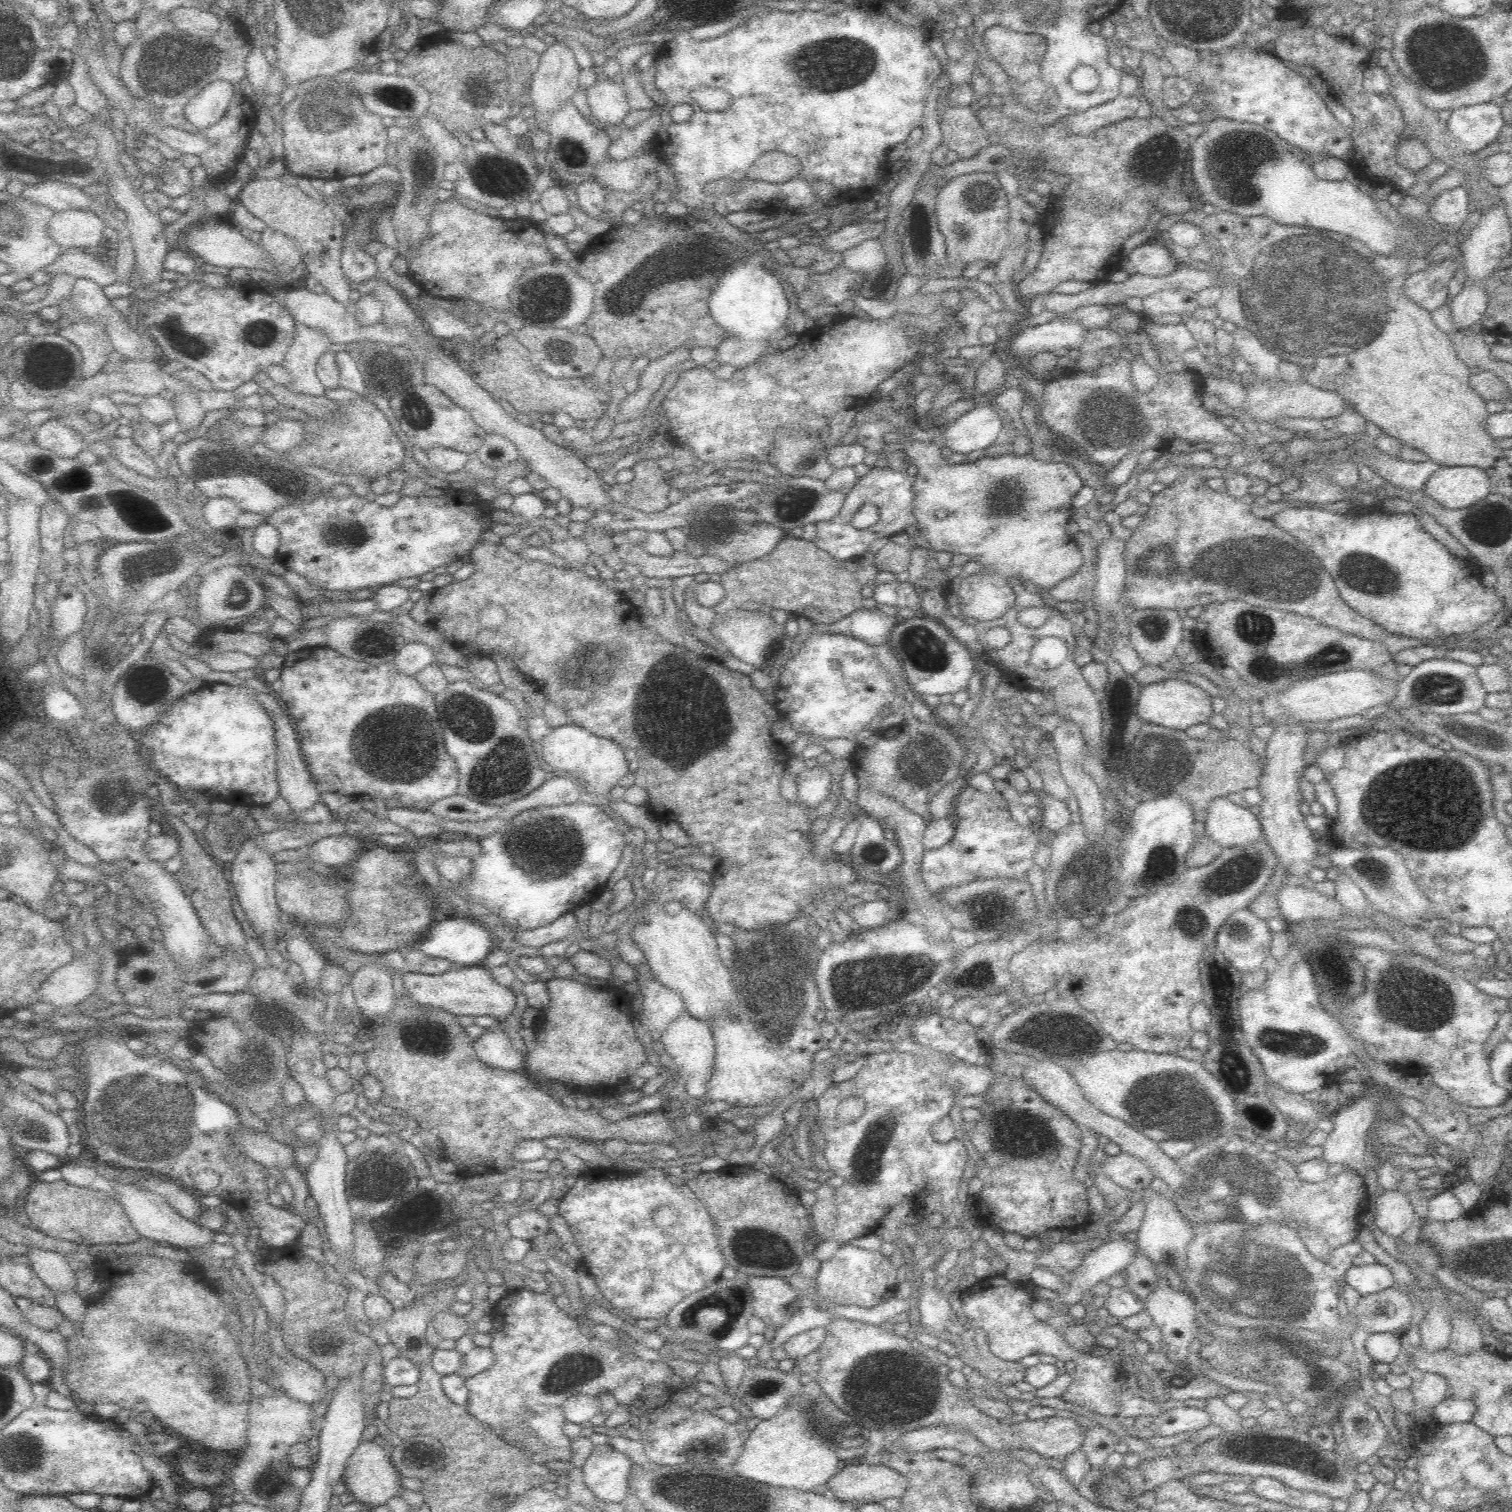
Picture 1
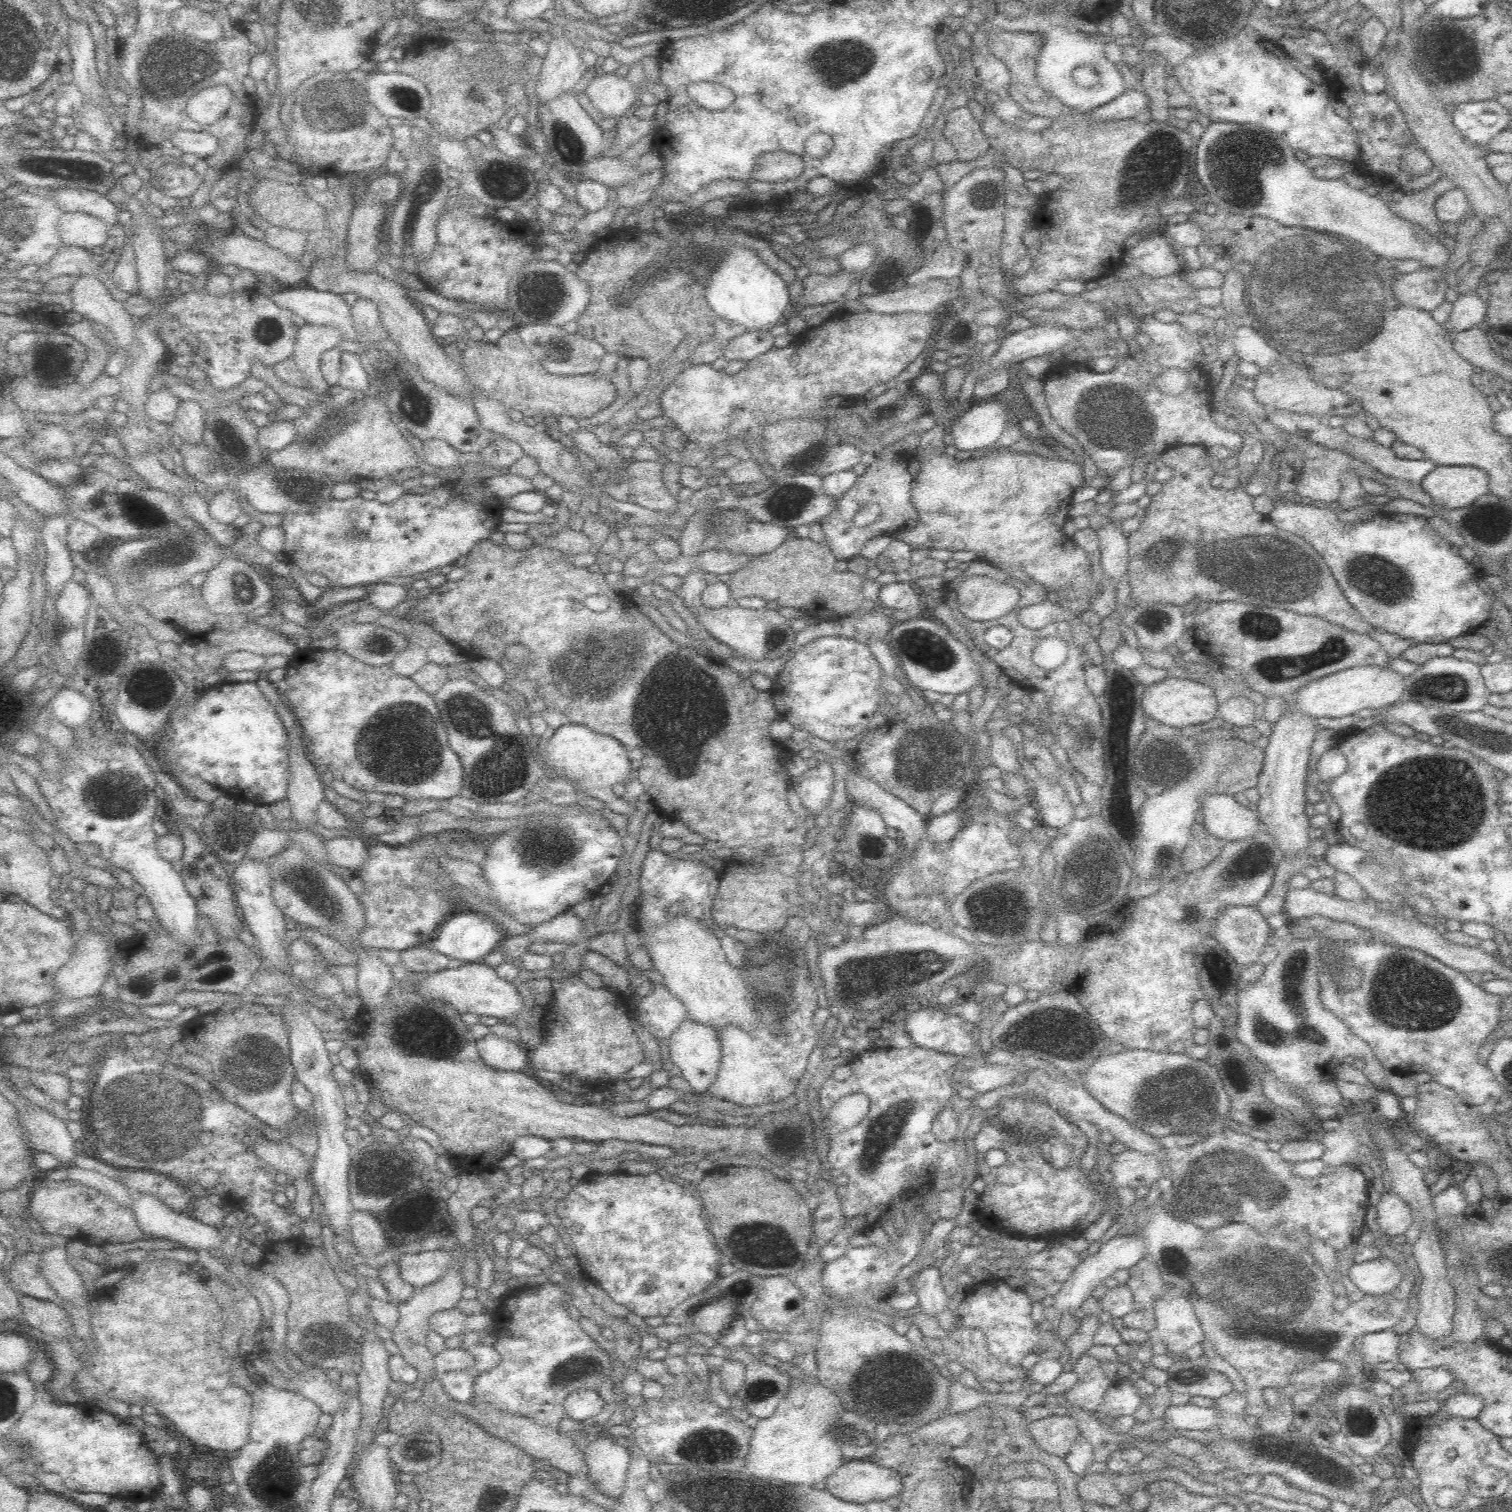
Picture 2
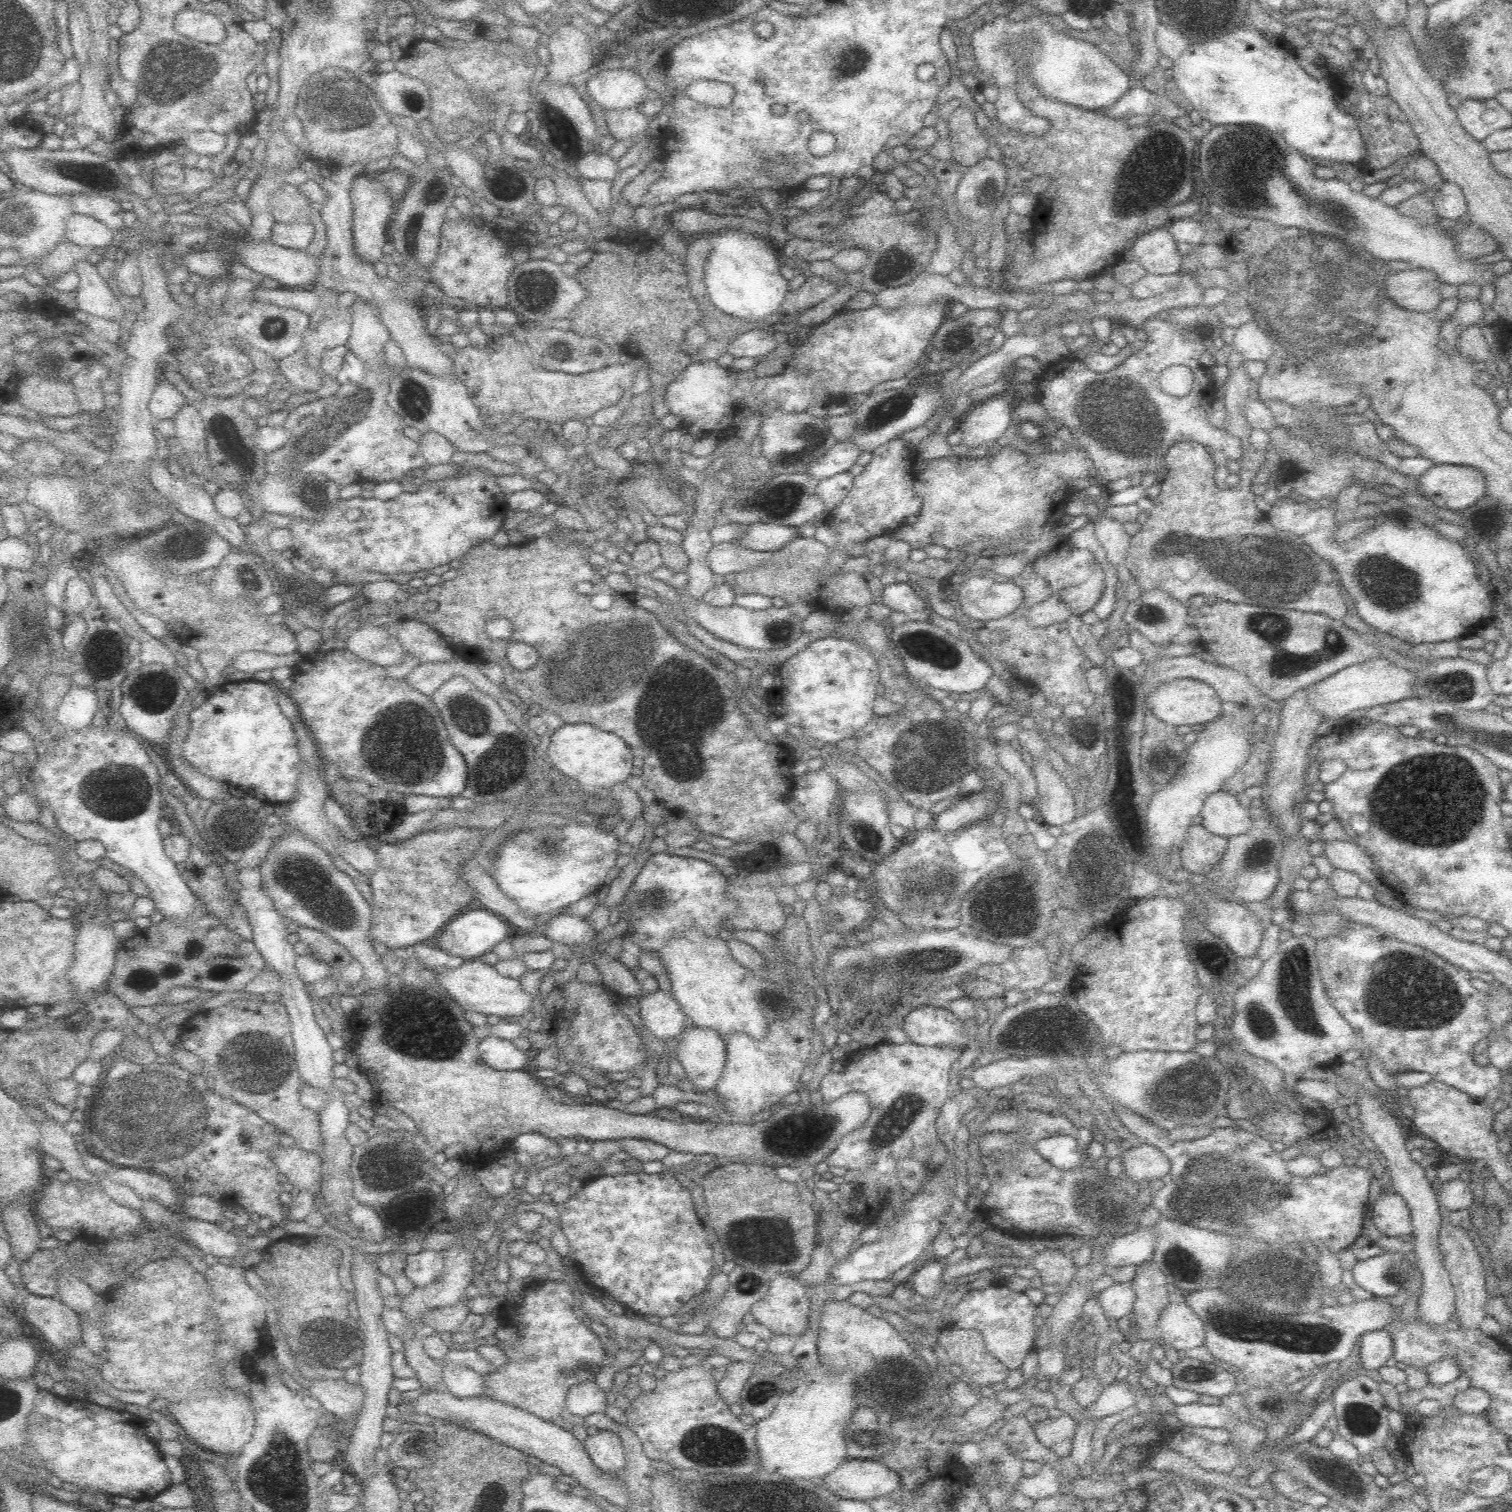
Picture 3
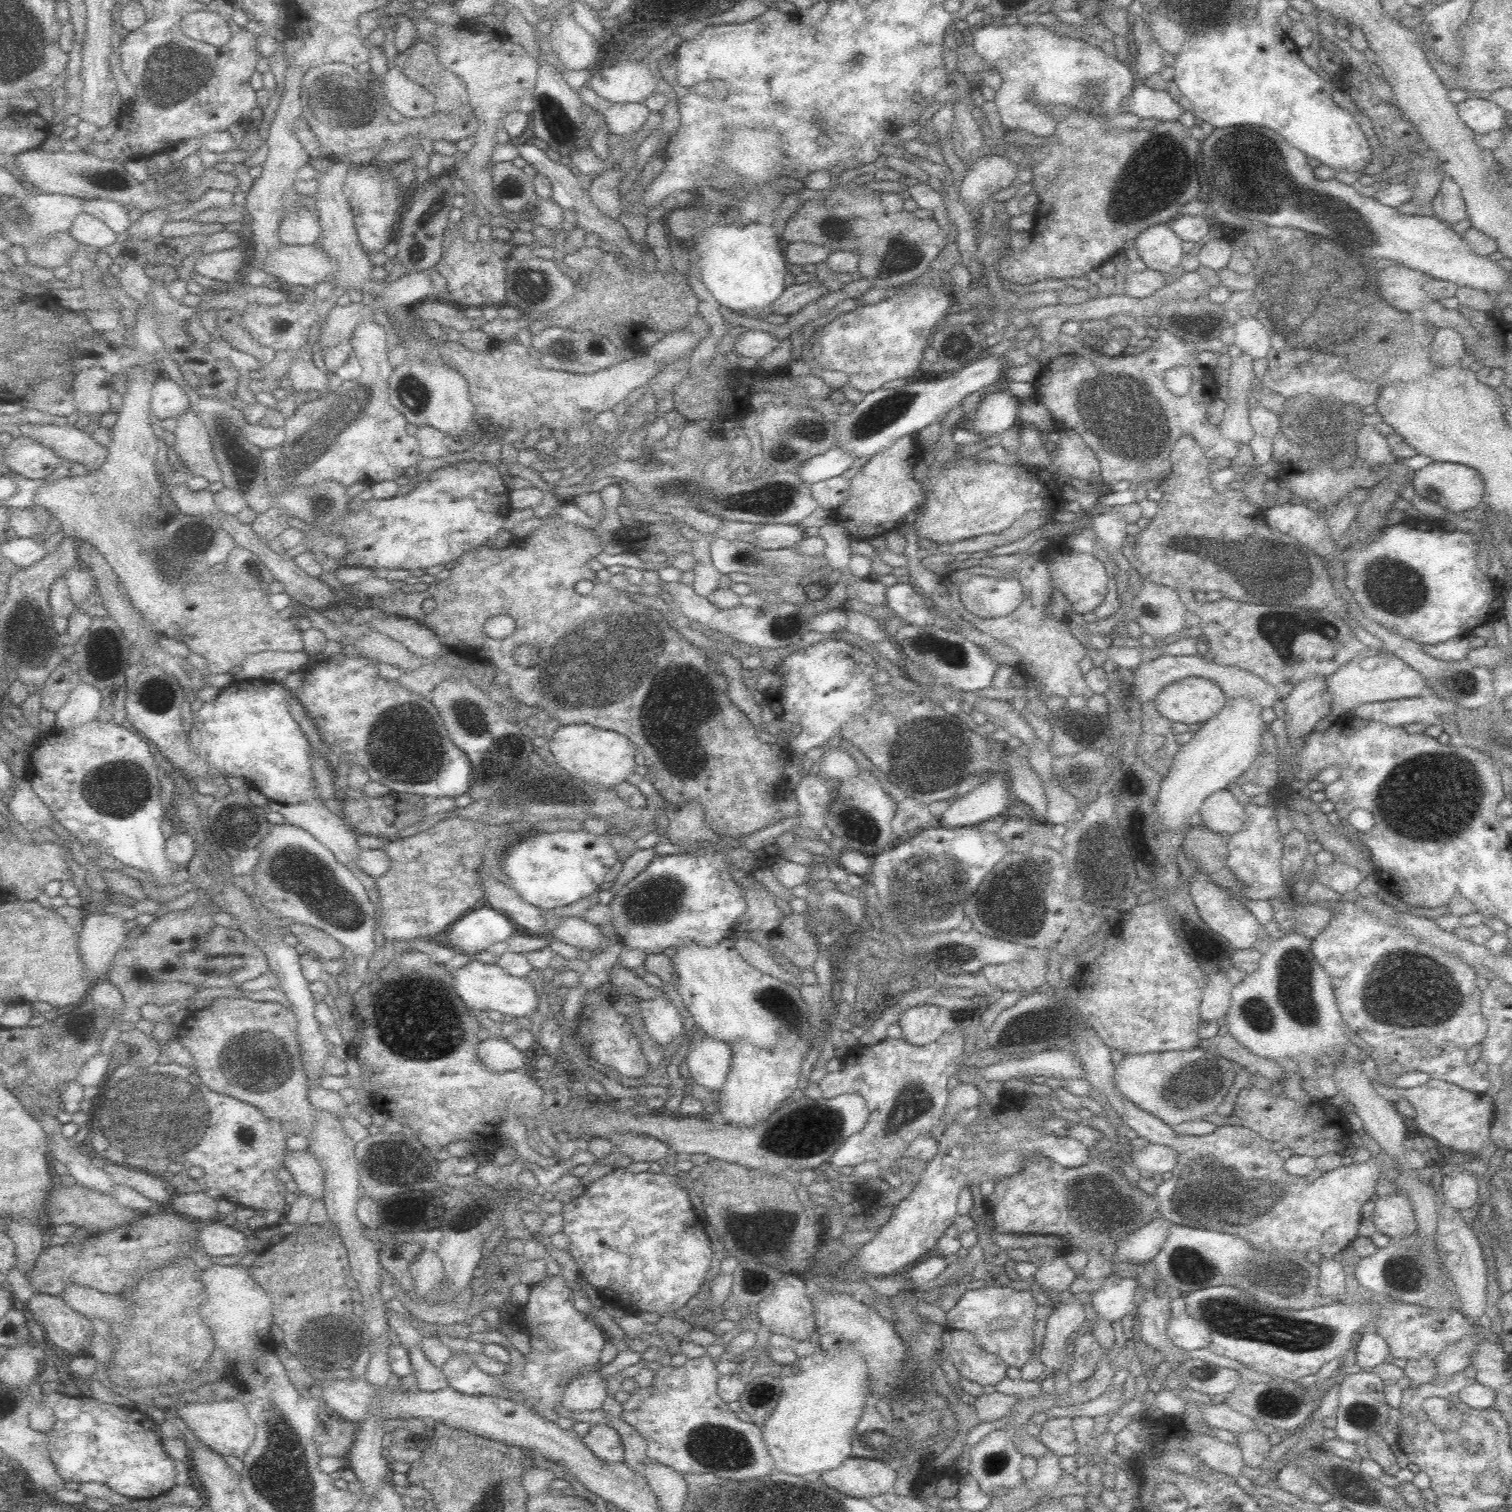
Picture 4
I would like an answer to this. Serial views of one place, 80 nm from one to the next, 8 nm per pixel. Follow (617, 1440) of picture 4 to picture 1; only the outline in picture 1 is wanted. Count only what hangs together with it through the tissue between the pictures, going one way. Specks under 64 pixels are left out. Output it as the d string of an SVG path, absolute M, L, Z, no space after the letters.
M610 1446L600 1452L592 1451L582 1467L582 1481L597 1500L605 1503L620 1503L629 1492L628 1476L636 1459L635 1452L622 1453Z

